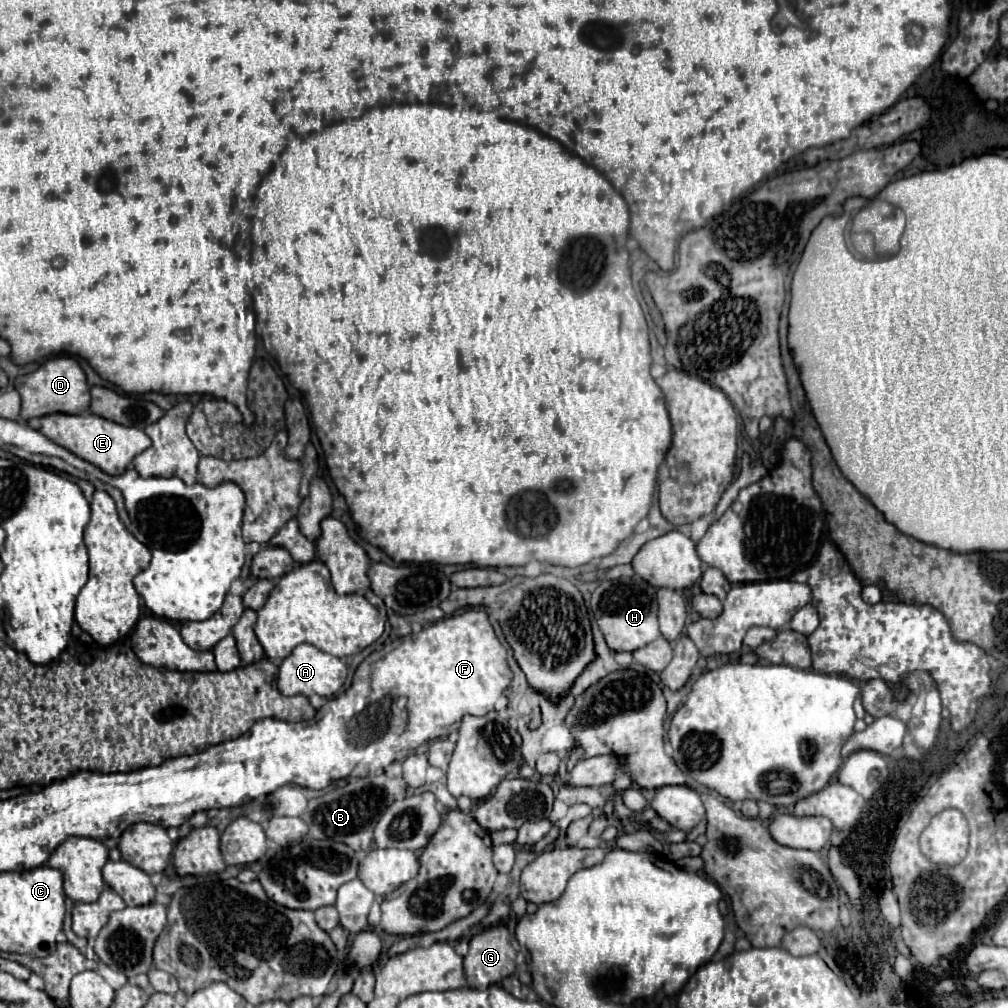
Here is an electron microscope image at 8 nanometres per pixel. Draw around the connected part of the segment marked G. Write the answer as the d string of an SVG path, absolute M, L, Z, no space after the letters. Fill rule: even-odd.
M492 926L472 936L470 952L464 956L464 972L470 988L486 990L516 970L516 952L510 946L506 926Z

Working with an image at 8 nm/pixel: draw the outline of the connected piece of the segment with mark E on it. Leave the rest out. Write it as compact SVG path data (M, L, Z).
M54 414L54 416L44 416L40 418L42 426L40 432L52 440L54 444L70 450L72 454L76 454L78 458L98 466L102 472L110 474L110 476L118 476L122 474L134 456L138 456L140 452L144 452L152 440L148 438L148 434L140 428L128 428L116 422L108 422L96 414L78 414L78 416L68 416L68 414Z

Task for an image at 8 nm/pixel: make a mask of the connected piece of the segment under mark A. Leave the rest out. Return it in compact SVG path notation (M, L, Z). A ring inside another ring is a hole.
M300 644L292 650L292 654L288 658L284 658L284 662L280 664L280 670L278 670L278 690L284 694L284 696L296 696L296 694L302 694L302 696L310 696L310 694L320 694L320 696L334 696L344 680L346 680L346 666L340 662L340 658L332 656L332 654L326 654L322 650L318 650L316 646L312 644Z

